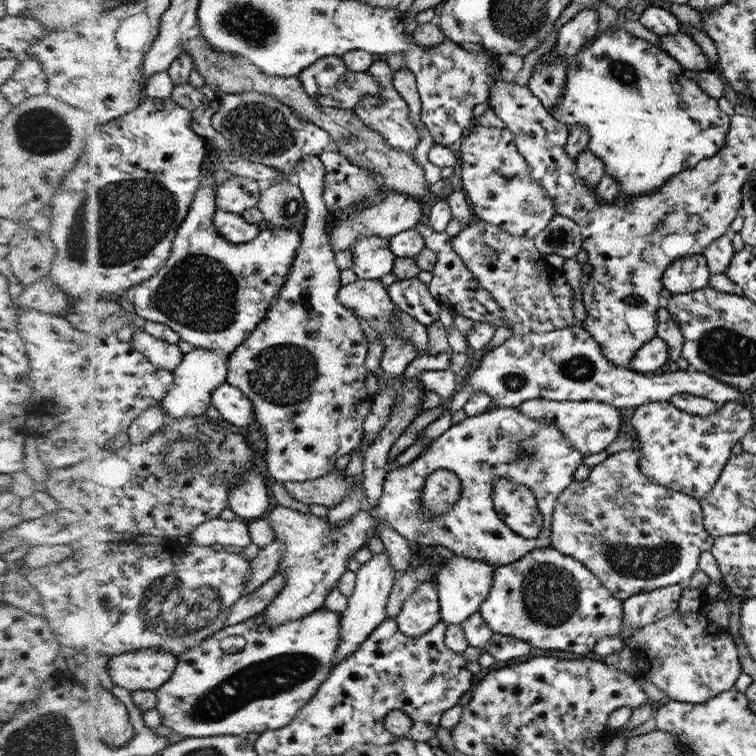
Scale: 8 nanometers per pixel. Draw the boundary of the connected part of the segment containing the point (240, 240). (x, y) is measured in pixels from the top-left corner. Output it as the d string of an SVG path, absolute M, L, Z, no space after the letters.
M223 209L216 214L216 227L228 241L236 245L256 241L263 232L260 226L247 222L242 215Z

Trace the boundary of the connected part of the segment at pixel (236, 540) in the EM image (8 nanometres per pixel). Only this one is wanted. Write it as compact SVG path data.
M221 517L205 522L192 534L194 544L200 546L216 546L220 543L228 549L239 550L250 546L253 542L250 536L250 526L247 520L236 518L232 521Z

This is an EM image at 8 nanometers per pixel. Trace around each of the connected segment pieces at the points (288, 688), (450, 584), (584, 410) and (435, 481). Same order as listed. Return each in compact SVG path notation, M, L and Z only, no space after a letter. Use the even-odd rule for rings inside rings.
M328 607L314 614L290 621L283 625L269 625L267 616L262 613L250 620L227 626L216 636L195 646L180 657L174 677L158 690L158 707L164 726L184 735L185 738L207 738L227 735L244 735L270 730L281 730L292 725L303 708L319 694L322 686L332 677L336 654L339 652L340 614ZM232 636L242 636L246 640L243 649L228 654L224 642Z
M455 556L442 561L436 569L435 583L439 589L439 605L442 607L442 620L448 624L462 624L475 612L479 612L494 582L495 570L491 562L478 558Z
M532 399L523 402L519 410L528 418L545 418L557 424L575 449L582 451L585 458L608 450L608 446L616 446L616 438L624 434L624 409L612 406L611 403L598 402L596 399L582 402Z
M440 469L428 476L426 486L422 492L422 505L425 512L432 512L433 516L448 512L462 496L463 483L455 472Z

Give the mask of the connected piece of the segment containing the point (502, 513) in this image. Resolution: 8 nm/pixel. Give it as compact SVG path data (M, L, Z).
M499 477L493 480L492 503L498 517L524 538L536 538L543 516L535 492L518 481Z

